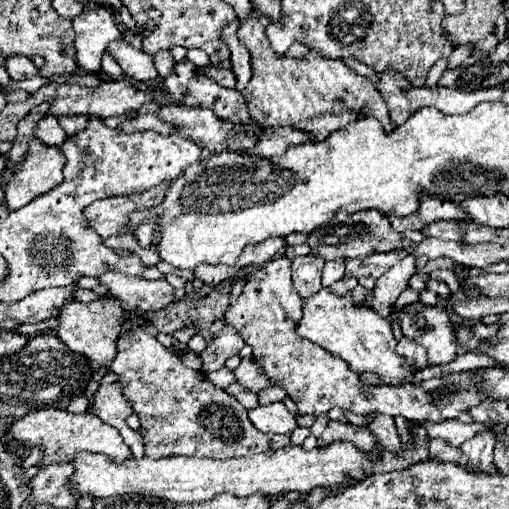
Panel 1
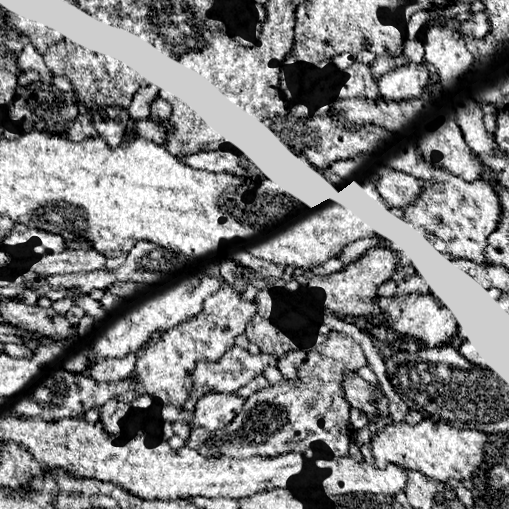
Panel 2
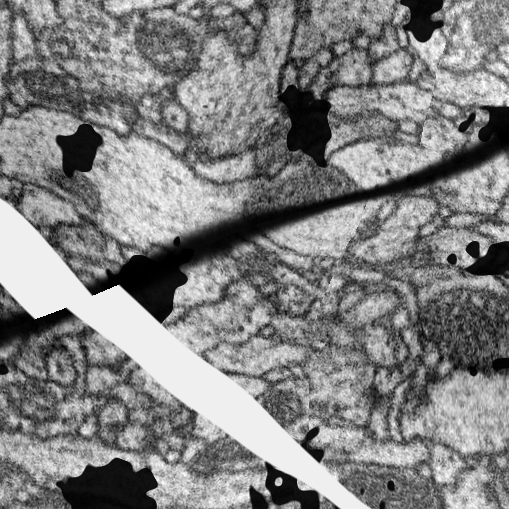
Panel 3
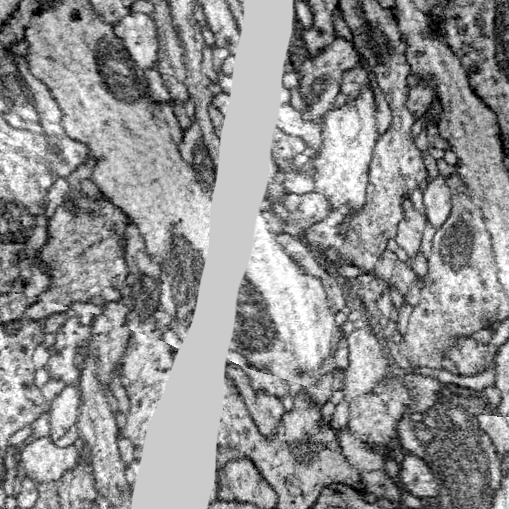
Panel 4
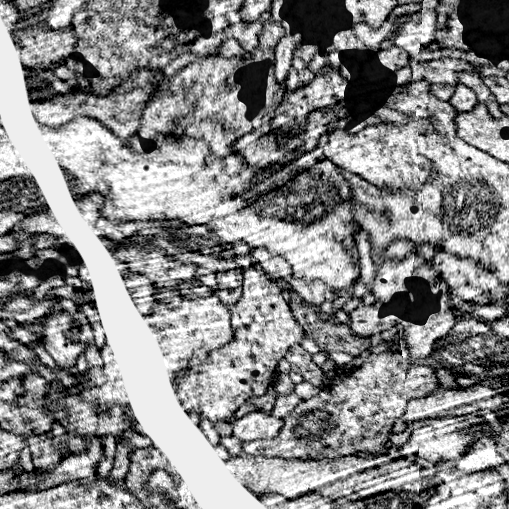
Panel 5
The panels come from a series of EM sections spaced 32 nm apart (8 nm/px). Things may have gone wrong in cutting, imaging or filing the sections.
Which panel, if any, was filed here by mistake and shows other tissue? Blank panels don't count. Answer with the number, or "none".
none

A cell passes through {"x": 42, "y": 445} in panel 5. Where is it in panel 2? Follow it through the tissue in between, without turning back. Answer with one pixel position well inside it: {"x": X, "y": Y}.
{"x": 15, "y": 464}

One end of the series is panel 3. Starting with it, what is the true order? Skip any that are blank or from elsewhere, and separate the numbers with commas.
3, 2, 4, 1, 5

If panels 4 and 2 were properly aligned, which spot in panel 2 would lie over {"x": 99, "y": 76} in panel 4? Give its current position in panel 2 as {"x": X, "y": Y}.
{"x": 57, "y": 198}

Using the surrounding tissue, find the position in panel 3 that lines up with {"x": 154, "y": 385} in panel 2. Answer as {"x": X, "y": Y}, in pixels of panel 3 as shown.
{"x": 149, "y": 399}

